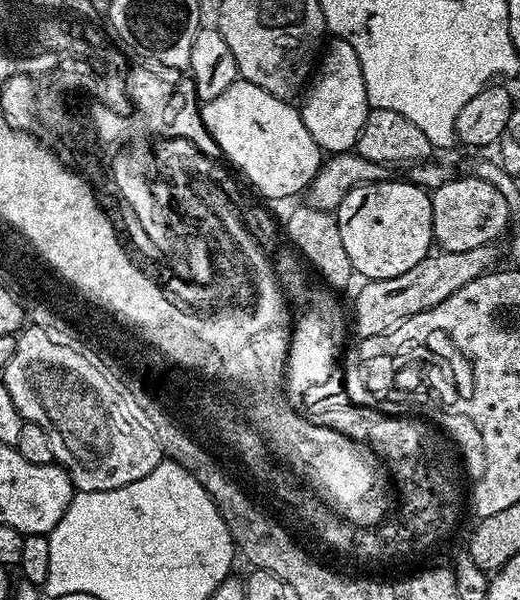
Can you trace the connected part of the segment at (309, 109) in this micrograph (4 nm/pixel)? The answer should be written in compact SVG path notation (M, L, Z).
M333 38L324 47L307 83L307 89L300 99L299 109L307 132L311 132L315 144L322 151L330 155L344 154L356 147L371 107L367 100L367 88L359 56L355 56L355 48L351 48L347 40Z

